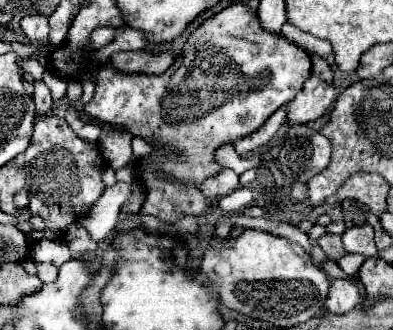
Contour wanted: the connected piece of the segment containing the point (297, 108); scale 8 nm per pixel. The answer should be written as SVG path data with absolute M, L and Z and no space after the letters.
M311 73L303 89L291 101L287 117L293 123L317 121L329 113L329 109L333 107L333 101L335 101L335 87L323 81L321 77L317 77L317 73Z

